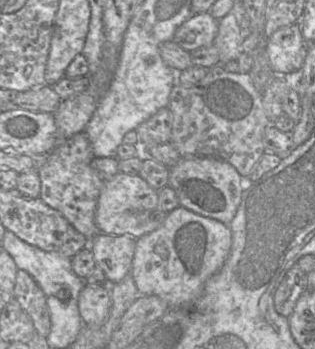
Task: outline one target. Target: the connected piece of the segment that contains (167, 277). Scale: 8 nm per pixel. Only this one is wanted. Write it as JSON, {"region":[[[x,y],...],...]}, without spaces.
{"region":[[[184,207],[173,209],[159,228],[136,239],[131,276],[138,294],[158,296],[171,309],[190,309],[202,295],[206,282],[228,259],[231,246],[228,225]]]}

